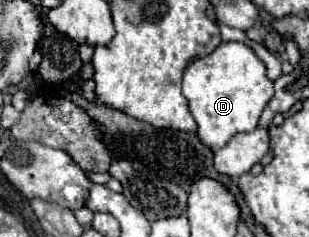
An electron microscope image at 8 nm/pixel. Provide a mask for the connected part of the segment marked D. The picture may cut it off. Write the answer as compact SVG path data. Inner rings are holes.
M222 43L214 53L186 67L182 95L188 99L190 113L198 123L198 139L214 151L224 147L236 133L256 129L262 109L274 95L274 83L266 77L264 63L248 45Z

